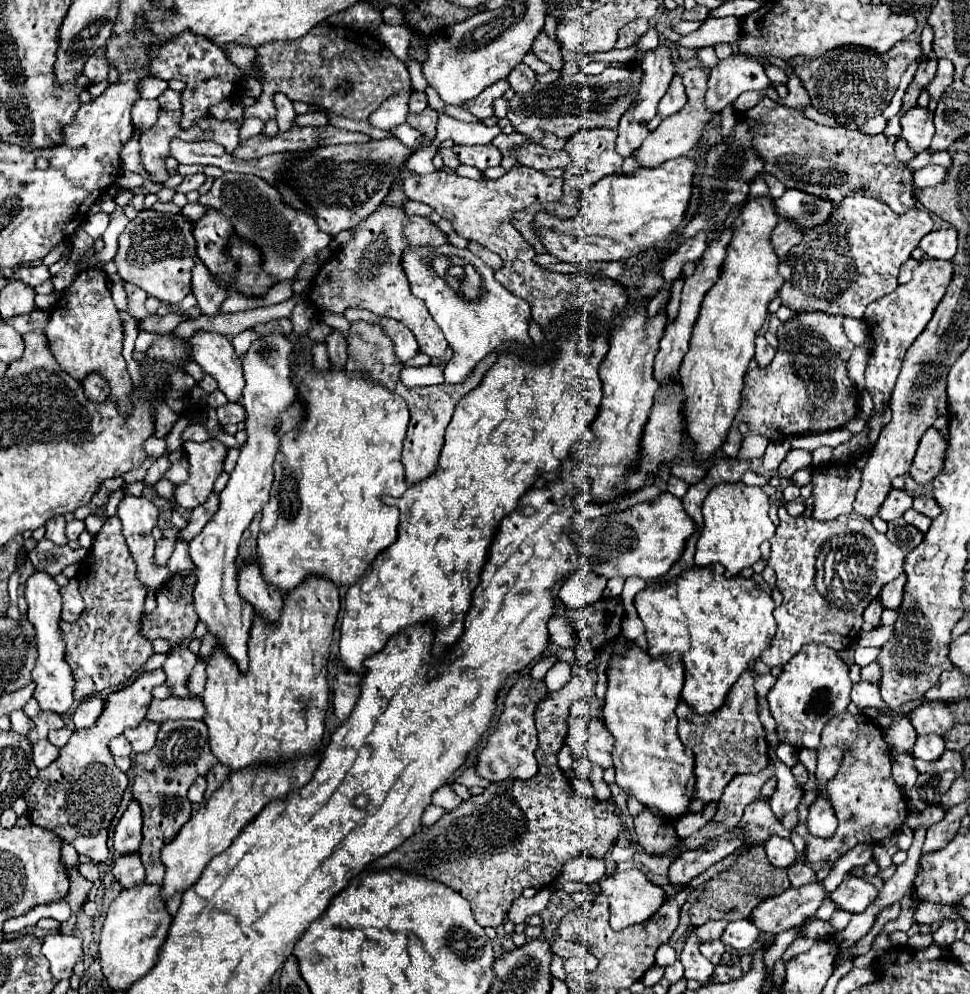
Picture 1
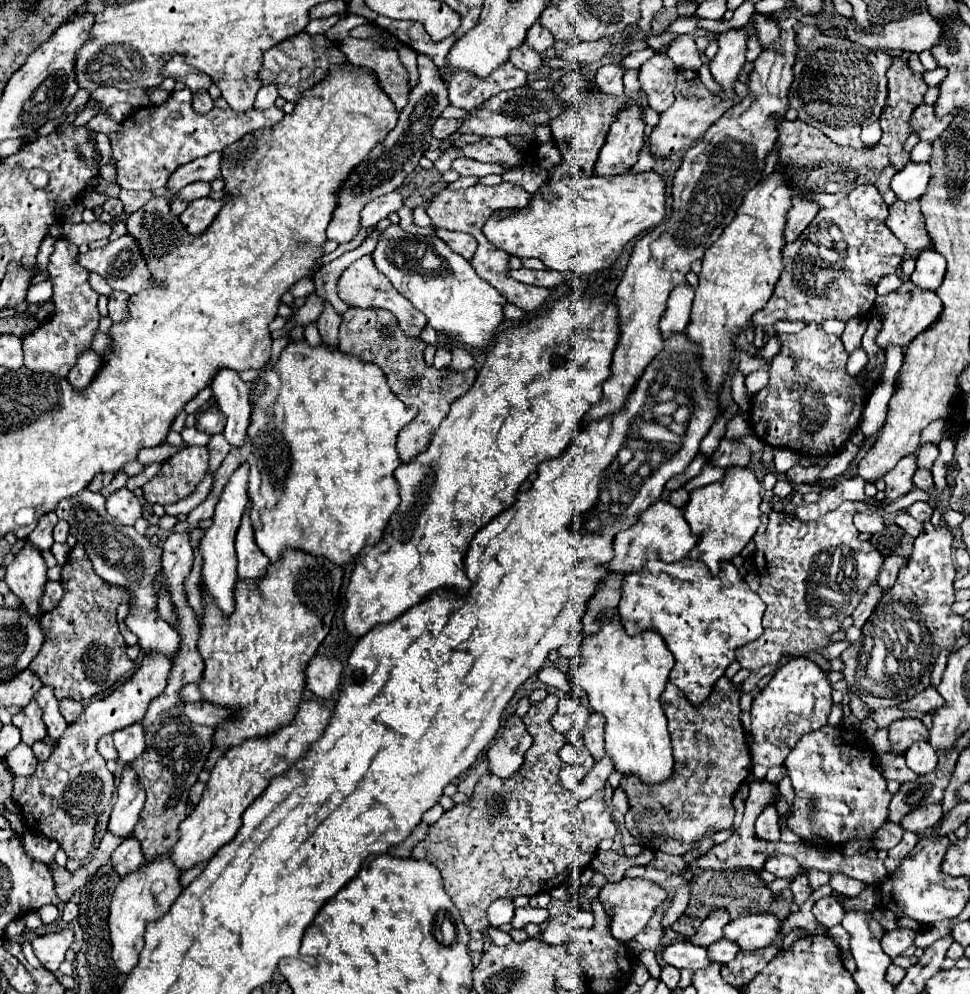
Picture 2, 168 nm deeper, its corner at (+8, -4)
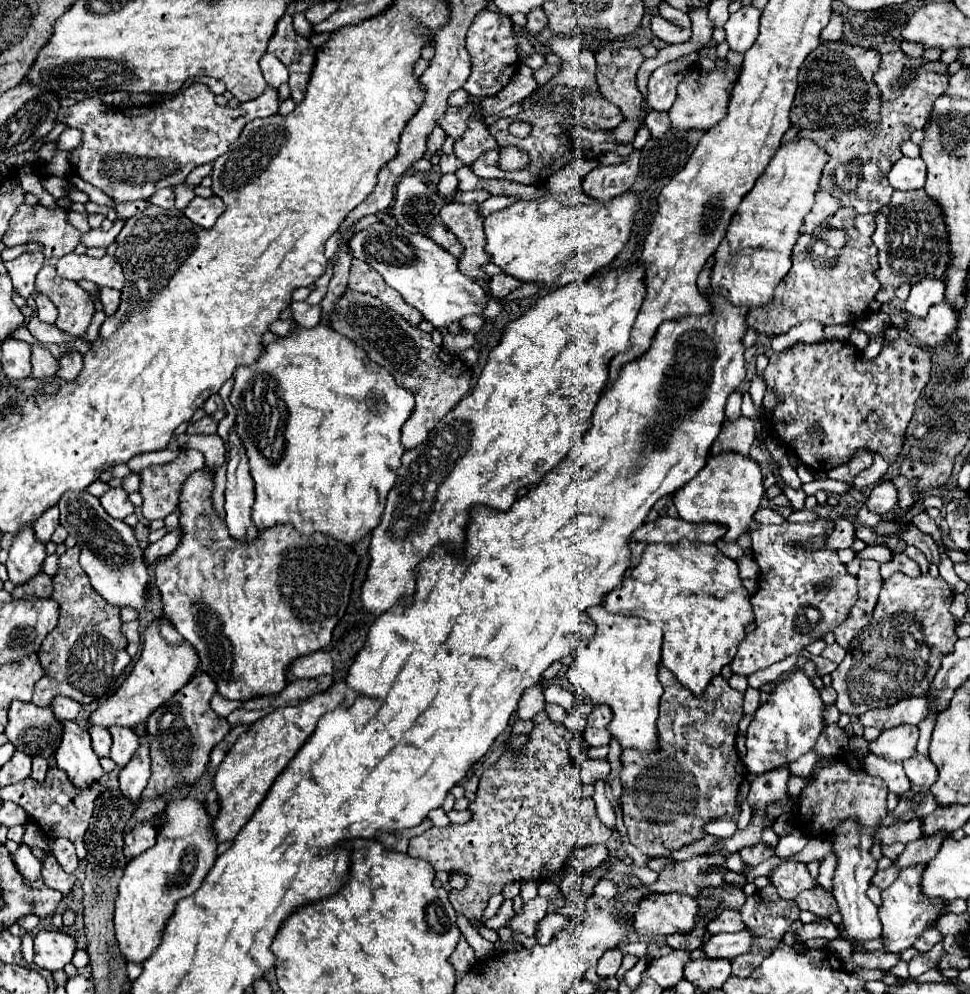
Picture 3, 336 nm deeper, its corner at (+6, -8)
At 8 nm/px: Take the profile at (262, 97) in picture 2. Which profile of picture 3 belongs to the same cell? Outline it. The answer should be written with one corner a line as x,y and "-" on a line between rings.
265,53
265,57
261,59
261,71
263,71
265,81
267,81
271,87
275,87
275,89
279,89
279,85
289,79
287,67
285,67
277,57
273,57
271,53

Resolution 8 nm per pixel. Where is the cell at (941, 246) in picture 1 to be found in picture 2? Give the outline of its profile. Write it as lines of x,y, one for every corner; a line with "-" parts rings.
933,247
925,249
923,253
917,255
917,267
911,273
911,281
919,285
921,289
931,289
937,291
945,275
945,261
941,253
935,253

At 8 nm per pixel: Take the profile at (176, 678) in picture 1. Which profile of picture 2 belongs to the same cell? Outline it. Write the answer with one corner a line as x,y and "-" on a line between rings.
85,489
79,495
61,501
55,513
59,519
65,519
71,525
71,535
85,545
95,573
107,583
121,585
133,593
133,601
129,603
133,611
125,623
139,637
137,645
141,647
143,655
159,653
173,663
175,653
179,653
179,633
159,617
153,591
155,573
161,569
161,549
151,547
149,539
141,537
135,527
125,527
119,525
119,521
113,521
113,517
105,511
105,497
101,493
91,493

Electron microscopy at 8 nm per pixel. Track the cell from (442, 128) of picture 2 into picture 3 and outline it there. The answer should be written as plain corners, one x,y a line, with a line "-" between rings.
439,127
433,129
433,133
427,137
427,153
435,155
435,153
441,149
443,141
445,141
445,133
443,133
443,129
439,129

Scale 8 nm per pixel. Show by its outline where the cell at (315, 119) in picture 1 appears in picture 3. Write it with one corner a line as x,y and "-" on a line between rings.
193,83
173,99
139,107
131,105
115,109
105,105
99,97
85,99
59,109
55,123
75,127
83,133
81,145
69,155
69,163
75,167
75,173
83,181
101,189
113,199
113,203
121,203
147,199
163,187
183,183
197,165
213,163
221,157
249,121
275,115
277,107
277,89
267,87
255,101
247,101
231,109
219,107
205,83

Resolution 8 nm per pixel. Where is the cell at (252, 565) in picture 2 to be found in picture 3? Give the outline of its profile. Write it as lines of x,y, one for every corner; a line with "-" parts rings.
231,431
229,435
229,463
227,463
227,489
225,489
225,523
229,533
239,541
253,541
257,537
257,527
251,521
251,505
255,501
253,479
247,465
245,447

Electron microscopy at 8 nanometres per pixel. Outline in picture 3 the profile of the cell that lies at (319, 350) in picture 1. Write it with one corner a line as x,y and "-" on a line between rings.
293,301
291,303
291,311
293,311
293,319
297,325
301,327
315,327
321,321
321,307
319,305
309,305
309,303
299,303

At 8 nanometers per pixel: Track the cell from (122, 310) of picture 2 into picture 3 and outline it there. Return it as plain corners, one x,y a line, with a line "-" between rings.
103,287
99,299
101,299
101,303
103,303
105,315
113,315
113,313
117,311
117,307
119,307
121,293
119,293
119,289
107,289
107,287

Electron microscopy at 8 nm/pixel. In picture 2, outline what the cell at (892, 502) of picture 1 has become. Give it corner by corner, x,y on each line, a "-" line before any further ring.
867,509
855,513
855,527
861,533
879,533
885,529
885,519
877,509

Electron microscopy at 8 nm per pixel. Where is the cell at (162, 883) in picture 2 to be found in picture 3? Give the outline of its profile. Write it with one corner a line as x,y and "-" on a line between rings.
185,797
185,799
173,801
173,805
169,805
169,809
165,811
165,829
161,829
161,833
157,833
157,843
151,849
147,849
147,853
141,853
129,861
123,871
123,877
119,881
119,897
115,901
115,935
119,941
119,949
127,961
143,963
145,959
151,957
151,953
161,943
163,929
165,929
169,917
173,915
177,901
193,895
205,881
209,869
215,865
217,845
219,843
213,833
213,817
207,813
207,809
201,801
197,801
193,797

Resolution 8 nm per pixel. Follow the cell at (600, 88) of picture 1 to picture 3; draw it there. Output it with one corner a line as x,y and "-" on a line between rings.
467,103
463,107
447,107
445,113
439,117
437,125
453,139
461,139
463,131
467,129
467,119
471,117
473,109
477,105
475,103

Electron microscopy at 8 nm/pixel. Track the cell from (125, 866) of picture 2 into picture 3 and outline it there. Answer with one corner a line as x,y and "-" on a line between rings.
145,821
137,827
133,827
127,835
125,835
125,857
133,859
137,857
137,853
147,851
157,837
157,829
153,829
153,821

